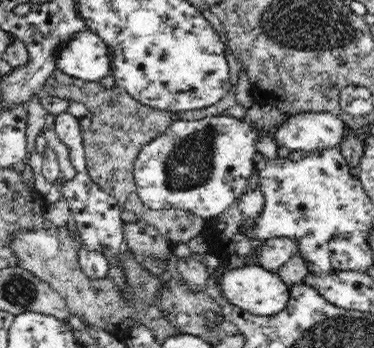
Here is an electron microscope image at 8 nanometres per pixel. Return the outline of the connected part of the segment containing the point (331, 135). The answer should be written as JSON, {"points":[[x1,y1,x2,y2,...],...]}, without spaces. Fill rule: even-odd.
{"points":[[306,111,290,115,278,130,273,133,277,147,286,147,291,151,319,151,325,148,337,148,343,139,343,131,350,125,345,117,330,113]]}

